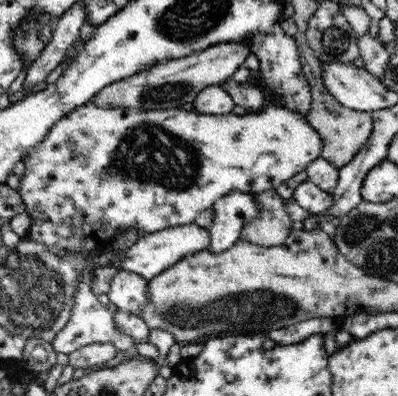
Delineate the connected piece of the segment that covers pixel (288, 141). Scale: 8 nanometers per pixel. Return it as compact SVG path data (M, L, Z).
M93 102L84 103L77 109L65 115L51 128L51 131L45 136L45 141L37 145L27 157L25 157L25 177L21 180L21 190L18 192L23 198L25 213L30 218L29 229L27 229L27 240L31 242L41 242L49 252L53 254L79 254L81 258L85 258L85 267L78 278L75 293L73 293L73 307L71 307L71 315L65 323L65 327L61 327L57 331L57 335L53 338L52 346L56 353L73 353L80 347L91 345L95 343L112 343L120 351L131 351L135 349L135 341L126 333L115 328L113 321L114 313L105 308L103 304L97 300L97 296L92 292L92 275L95 269L92 269L92 257L108 250L113 243L116 235L125 232L129 229L136 229L136 233L142 232L145 234L152 234L156 231L164 230L168 227L177 227L195 222L195 219L205 210L211 208L218 199L224 195L241 191L241 193L254 195L262 191L275 189L277 190L282 184L285 184L292 177L298 175L300 172L307 171L309 163L315 159L321 158L321 151L323 151L323 139L313 129L309 123L305 113L297 113L292 109L281 107L279 105L269 105L259 113L247 114L240 116L231 112L230 114L219 115L205 115L197 114L195 110L186 111L183 108L173 108L170 110L146 111L139 112L139 110L129 110L129 108L99 108Z

